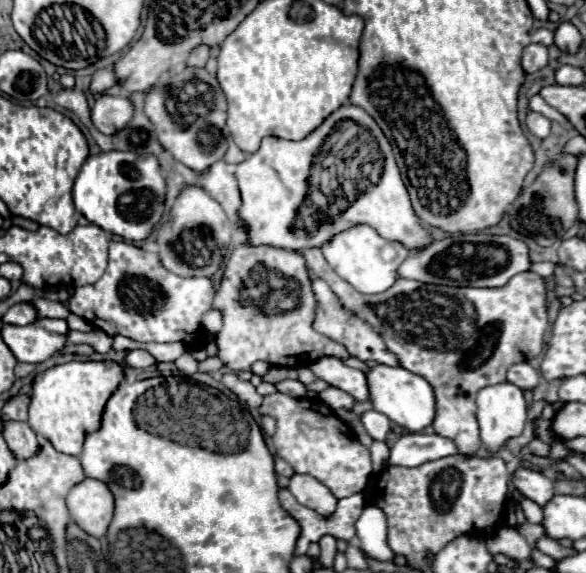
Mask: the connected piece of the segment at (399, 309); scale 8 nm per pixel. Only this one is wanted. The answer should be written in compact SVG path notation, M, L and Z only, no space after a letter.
M319 248L305 250L303 252L307 266L313 276L323 278L333 294L339 298L343 308L361 320L365 320L387 344L387 348L399 358L401 366L413 374L423 376L435 390L437 398L437 416L433 422L433 428L439 436L451 438L459 450L459 454L473 456L477 448L481 448L481 436L477 426L477 406L475 396L483 386L499 384L505 380L505 374L509 366L515 362L527 362L529 358L537 356L543 348L543 334L547 330L547 292L543 278L535 272L517 274L511 278L503 290L487 290L487 288L449 288L449 286L435 286L435 284L423 284L407 278L399 278L391 290L375 296L359 294L349 282L343 282L327 266L327 260L323 258L323 252Z

